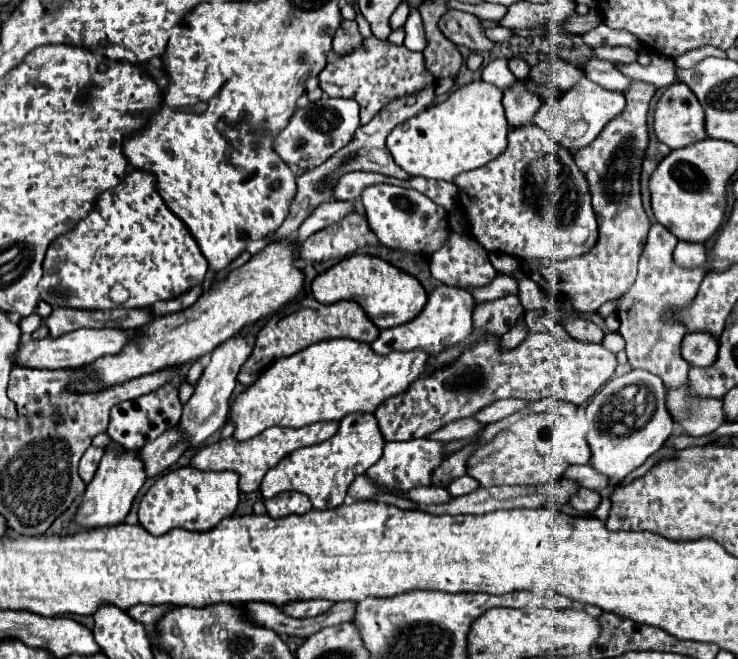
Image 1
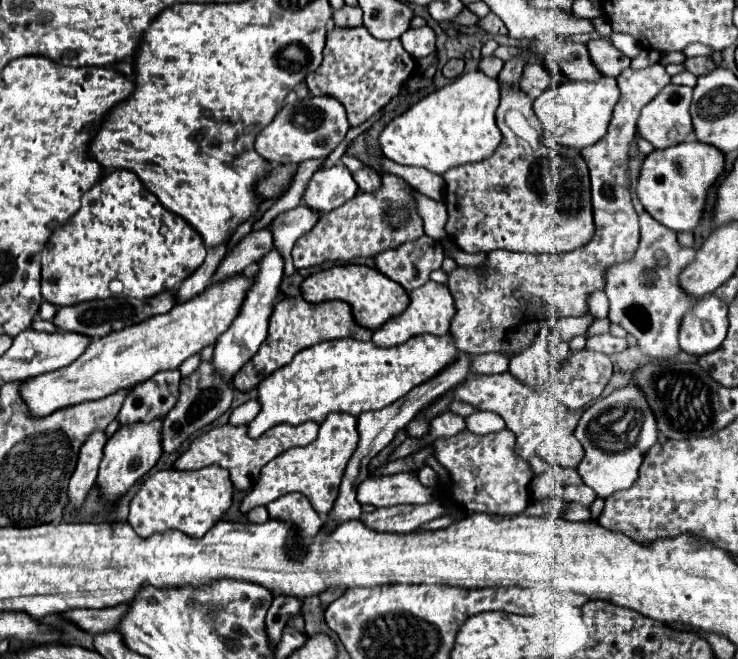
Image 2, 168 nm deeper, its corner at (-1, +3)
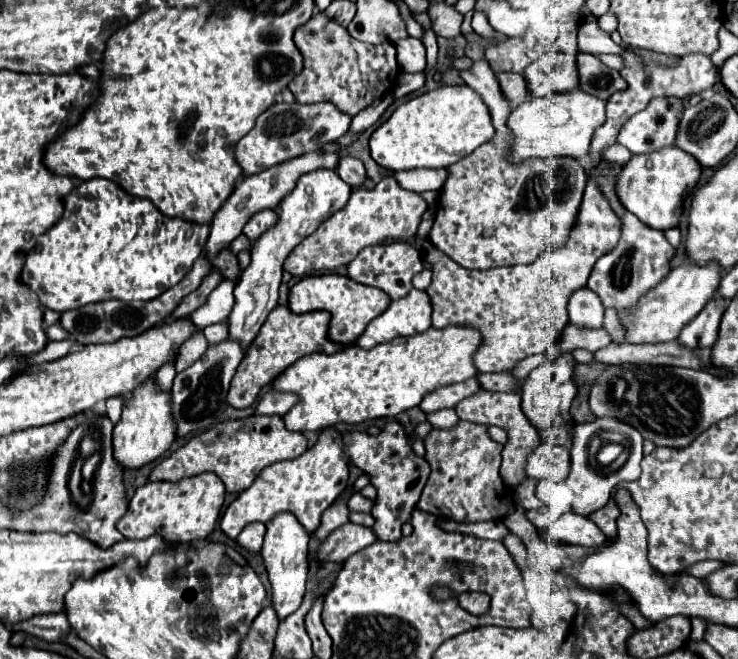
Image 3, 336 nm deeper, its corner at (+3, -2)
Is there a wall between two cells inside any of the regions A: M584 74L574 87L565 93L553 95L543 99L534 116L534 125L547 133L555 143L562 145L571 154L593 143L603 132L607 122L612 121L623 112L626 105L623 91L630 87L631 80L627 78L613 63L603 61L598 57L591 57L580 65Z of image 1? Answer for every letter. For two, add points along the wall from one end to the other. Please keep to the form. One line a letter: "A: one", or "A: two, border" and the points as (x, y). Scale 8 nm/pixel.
A: two, border (584, 77), (586, 76), (605, 88), (622, 92)

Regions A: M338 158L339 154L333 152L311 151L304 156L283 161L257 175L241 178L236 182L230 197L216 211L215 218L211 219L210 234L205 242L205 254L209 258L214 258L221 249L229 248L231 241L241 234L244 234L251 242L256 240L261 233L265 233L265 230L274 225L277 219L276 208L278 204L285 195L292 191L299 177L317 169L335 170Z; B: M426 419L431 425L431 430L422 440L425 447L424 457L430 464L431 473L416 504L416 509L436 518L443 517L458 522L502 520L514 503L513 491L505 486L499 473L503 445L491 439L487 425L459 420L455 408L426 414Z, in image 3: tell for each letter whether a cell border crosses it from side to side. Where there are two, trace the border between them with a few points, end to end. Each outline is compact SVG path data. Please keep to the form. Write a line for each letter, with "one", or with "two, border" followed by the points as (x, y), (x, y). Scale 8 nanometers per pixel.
A: two, border (275, 210), (264, 208), (254, 212), (243, 225), (242, 233)
B: two, border (459, 420), (450, 428), (431, 428)

